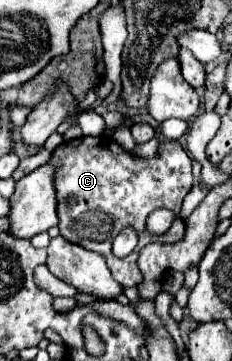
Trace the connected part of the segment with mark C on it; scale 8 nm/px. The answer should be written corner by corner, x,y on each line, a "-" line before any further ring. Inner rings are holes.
82,136
58,146
50,158
58,164
56,176
56,192
58,192
58,218
60,218
60,234
90,250
98,252
106,258
108,268
122,286
136,288
142,284
144,276
136,264
140,250
152,242
178,242
186,234
186,224
180,218
180,208
184,196
192,188
192,158
176,140
166,140
160,144
160,152
156,158
144,160
134,158
120,144
116,144
110,136
-
156,208
168,208
176,212
176,220
172,228
162,236
152,236
146,230
146,218
-
132,226
138,234
138,246
126,256
116,258
112,254
114,236
120,230

